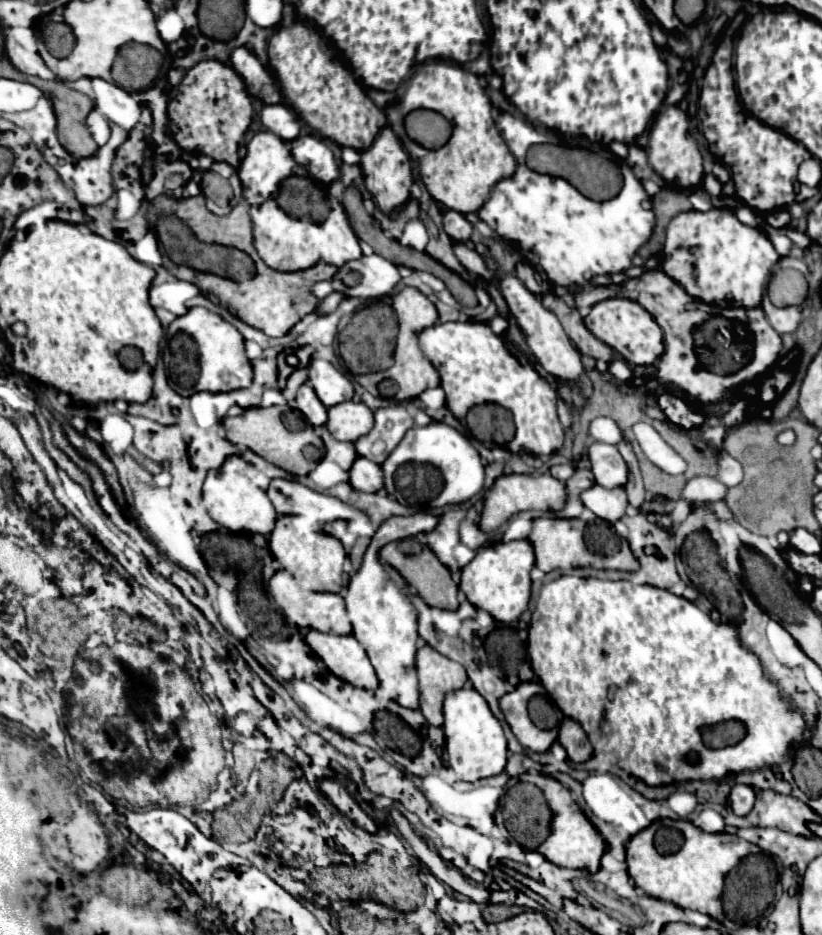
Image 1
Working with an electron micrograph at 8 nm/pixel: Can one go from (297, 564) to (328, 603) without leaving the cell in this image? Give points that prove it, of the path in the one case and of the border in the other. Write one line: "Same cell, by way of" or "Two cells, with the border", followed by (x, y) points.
Two cells, with the border (279, 568), (287, 570), (299, 583), (299, 586), (302, 586), (305, 590), (322, 593), (340, 593)

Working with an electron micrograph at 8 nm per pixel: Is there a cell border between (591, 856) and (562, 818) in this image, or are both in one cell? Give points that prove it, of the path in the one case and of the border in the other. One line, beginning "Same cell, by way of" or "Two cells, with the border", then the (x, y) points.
Same cell, by way of (571, 842)

